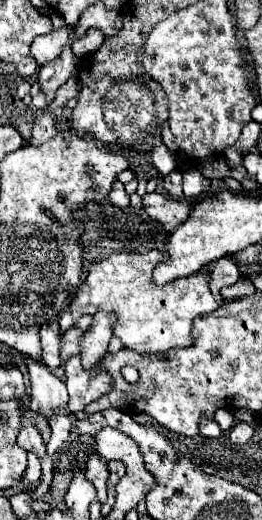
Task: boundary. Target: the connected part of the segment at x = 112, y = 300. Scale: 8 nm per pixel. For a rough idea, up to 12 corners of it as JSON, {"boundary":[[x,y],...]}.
{"boundary":[[160,250],[92,264],[60,330],[114,310],[140,354],[194,344],[192,322],[222,306],[210,276],[164,286]]}

